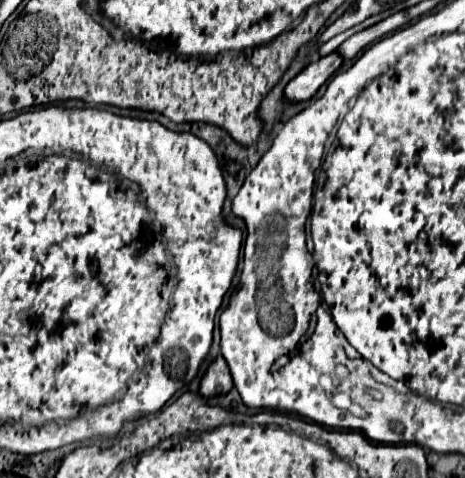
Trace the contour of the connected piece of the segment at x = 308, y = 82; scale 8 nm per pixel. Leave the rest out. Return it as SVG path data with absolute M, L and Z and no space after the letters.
M332 52L330 56L326 58L320 58L318 62L312 62L308 64L296 78L292 78L286 86L286 92L284 92L284 100L286 102L306 102L310 100L316 90L342 66L342 58Z

